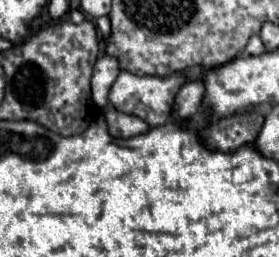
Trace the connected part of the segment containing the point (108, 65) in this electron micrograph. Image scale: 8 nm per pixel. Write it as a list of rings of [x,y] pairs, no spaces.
[[[103,55],[101,59],[97,59],[95,69],[93,69],[93,79],[91,79],[91,91],[93,91],[93,101],[99,107],[107,105],[107,95],[109,89],[113,85],[113,81],[119,75],[119,61],[113,55]]]

